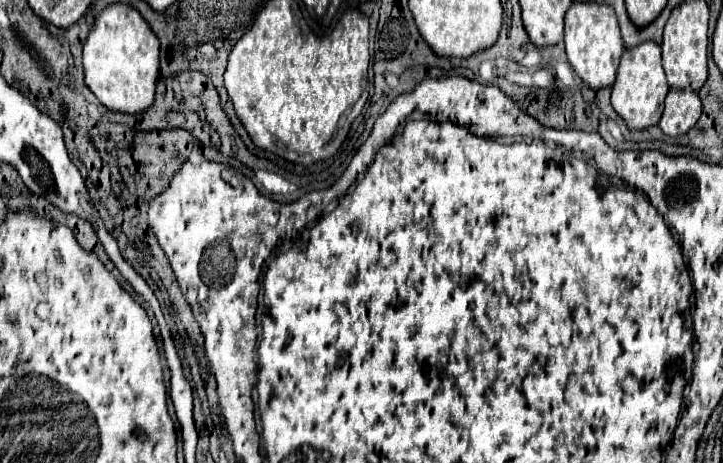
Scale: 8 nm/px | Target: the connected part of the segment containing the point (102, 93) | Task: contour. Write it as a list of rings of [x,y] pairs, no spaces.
[[[113,3],[99,13],[99,17],[87,33],[87,41],[83,45],[83,67],[85,85],[107,109],[123,113],[141,113],[153,103],[155,97],[155,83],[159,79],[159,39],[137,9],[133,9],[131,5]]]

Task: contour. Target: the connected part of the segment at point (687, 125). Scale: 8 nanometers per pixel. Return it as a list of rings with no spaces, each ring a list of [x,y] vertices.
[[[669,89],[659,127],[665,135],[685,135],[701,117],[701,101],[695,91]]]

